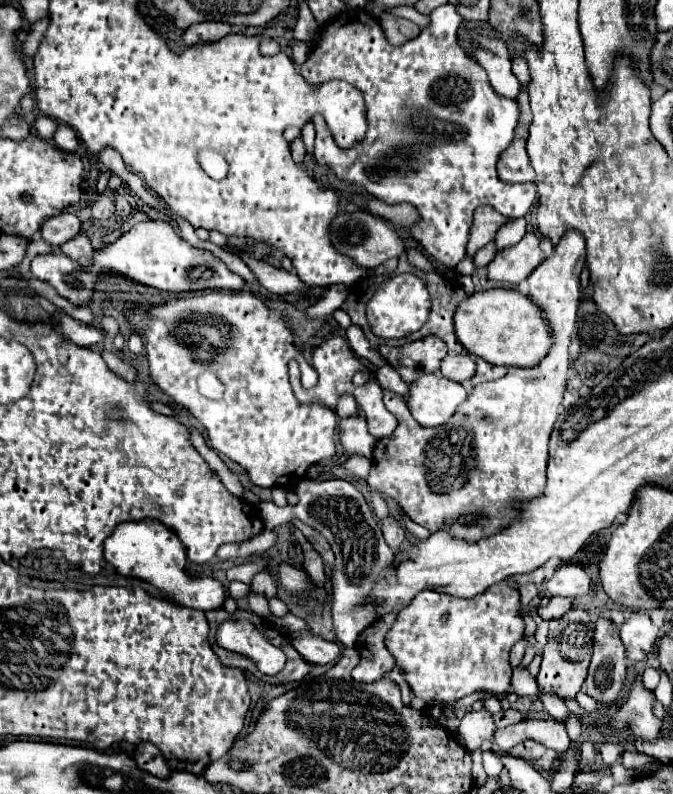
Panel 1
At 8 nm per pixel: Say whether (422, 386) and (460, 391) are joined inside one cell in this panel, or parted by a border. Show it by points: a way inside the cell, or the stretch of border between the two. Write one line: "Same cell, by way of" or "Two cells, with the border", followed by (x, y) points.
Same cell, by way of (440, 396)

